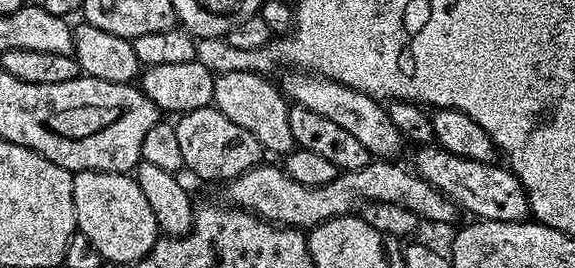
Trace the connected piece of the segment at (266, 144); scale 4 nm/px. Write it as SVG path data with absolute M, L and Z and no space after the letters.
M252 70L218 75L214 82L213 104L223 115L229 116L229 120L256 136L264 151L283 156L290 153L295 146L288 122L290 105L282 91L269 81L271 80L268 77Z

